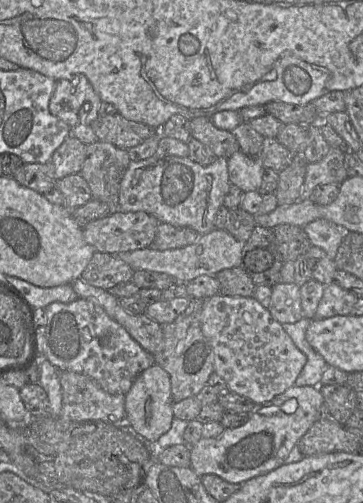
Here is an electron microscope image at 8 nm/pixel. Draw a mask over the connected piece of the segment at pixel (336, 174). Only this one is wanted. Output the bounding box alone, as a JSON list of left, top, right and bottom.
[300,148,347,200]

